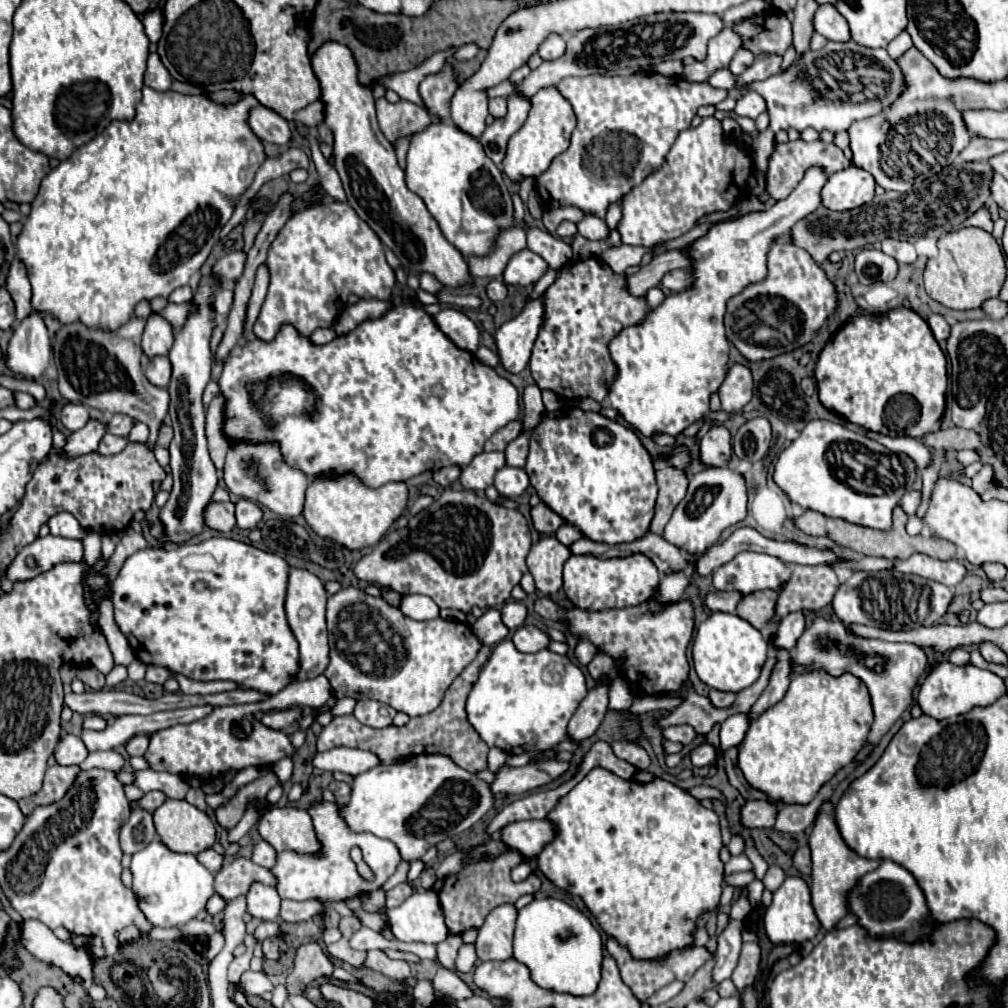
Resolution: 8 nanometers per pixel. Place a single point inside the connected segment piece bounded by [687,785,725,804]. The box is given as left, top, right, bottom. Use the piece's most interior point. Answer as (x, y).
(701, 792)

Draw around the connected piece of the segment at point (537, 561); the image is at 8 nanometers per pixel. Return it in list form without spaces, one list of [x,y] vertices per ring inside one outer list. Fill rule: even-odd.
[[[540,538],[528,554],[528,572],[534,576],[536,588],[544,596],[554,596],[562,588],[562,568],[570,558],[568,546],[562,546],[558,538]]]

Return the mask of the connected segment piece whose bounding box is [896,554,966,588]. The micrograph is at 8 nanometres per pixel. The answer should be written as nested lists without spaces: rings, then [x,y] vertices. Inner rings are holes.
[[[914,554],[912,562],[906,562],[906,560],[898,560],[896,562],[896,570],[904,572],[904,574],[918,574],[922,578],[928,578],[928,580],[936,580],[940,584],[946,584],[950,588],[954,588],[966,574],[966,568],[956,562],[956,560],[936,560],[936,558],[930,558],[926,554]]]

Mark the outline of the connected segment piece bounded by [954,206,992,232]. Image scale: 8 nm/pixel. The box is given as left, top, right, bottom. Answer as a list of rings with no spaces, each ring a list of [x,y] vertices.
[[[982,206],[978,212],[974,212],[970,218],[966,218],[966,222],[962,222],[962,226],[956,226],[954,230],[968,228],[968,226],[976,226],[976,228],[982,228],[986,232],[992,232],[992,218],[988,212],[988,206]]]

